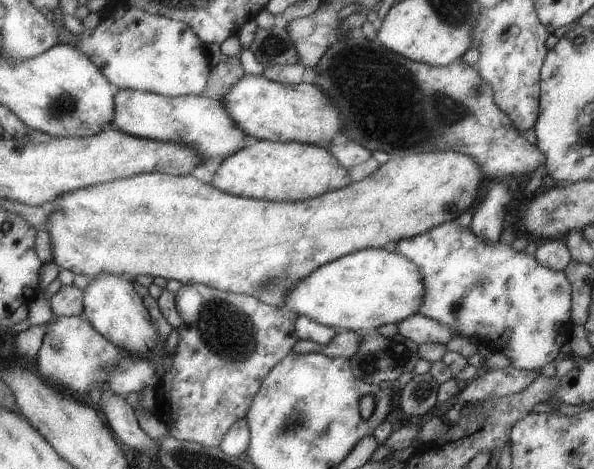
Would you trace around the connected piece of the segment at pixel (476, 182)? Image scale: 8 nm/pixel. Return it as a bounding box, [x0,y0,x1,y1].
[46,151,488,308]

